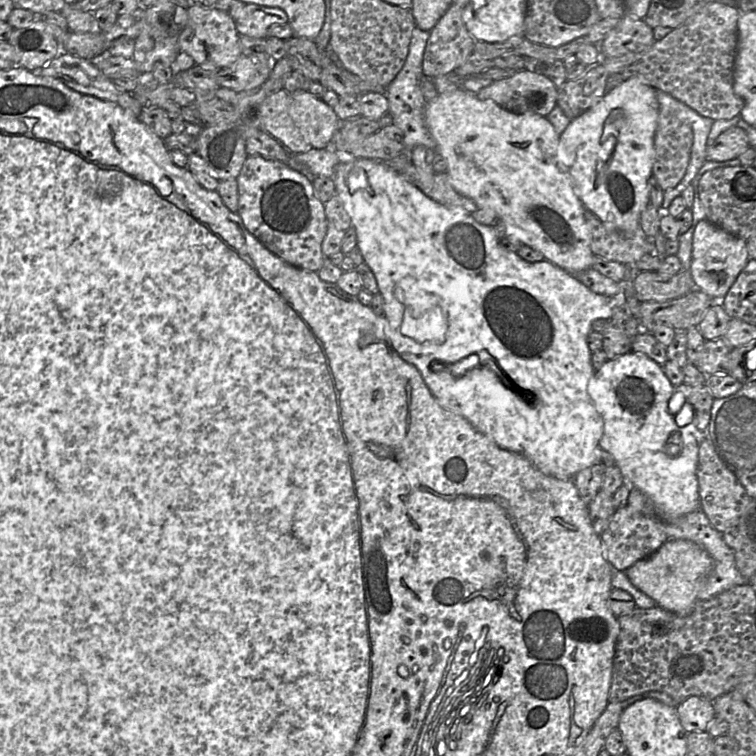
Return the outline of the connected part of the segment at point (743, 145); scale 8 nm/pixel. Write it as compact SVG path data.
M734 126L722 132L715 141L707 147L706 160L720 162L736 159L749 147L746 132Z

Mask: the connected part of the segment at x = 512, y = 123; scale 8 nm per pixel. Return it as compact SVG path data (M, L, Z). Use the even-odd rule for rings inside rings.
M461 86L452 92L439 94L427 103L427 127L447 161L447 175L453 187L473 199L479 209L497 214L506 227L507 237L538 250L545 260L568 273L590 268L594 254L591 250L590 229L585 207L570 180L567 167L558 163L559 135L546 117L535 113L514 113L491 99L480 100L476 92Z

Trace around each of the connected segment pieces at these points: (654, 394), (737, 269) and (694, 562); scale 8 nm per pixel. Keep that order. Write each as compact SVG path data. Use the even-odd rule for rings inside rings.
M630 351L615 359L608 360L600 370L594 371L593 377L589 383L589 394L599 415L601 416L600 447L608 451L613 456L616 461L616 465L620 468L626 478L626 484L629 484L631 487L637 487L643 491L658 516L665 522L673 522L684 515L700 509L697 466L699 444L703 439L703 433L705 432L700 431L695 426L695 422L691 422L691 405L686 402L685 397L681 393L677 393L675 391L675 387L673 387L666 378L661 366L642 353ZM682 409L684 409L684 411L690 411L688 413L683 413L683 416L680 418L678 416L678 412Z
M707 219L697 223L692 240L690 274L695 288L720 301L735 282L749 260L746 241L736 237Z
M667 540L647 558L629 567L625 573L630 582L641 592L652 598L656 606L678 616L689 615L697 595L713 567L713 559L697 543L686 540Z

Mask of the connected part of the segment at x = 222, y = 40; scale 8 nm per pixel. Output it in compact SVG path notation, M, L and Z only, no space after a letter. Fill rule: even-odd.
M192 4L188 9L188 20L178 37L180 52L186 52L202 69L221 69L233 64L240 56L239 34L233 18L226 12Z

